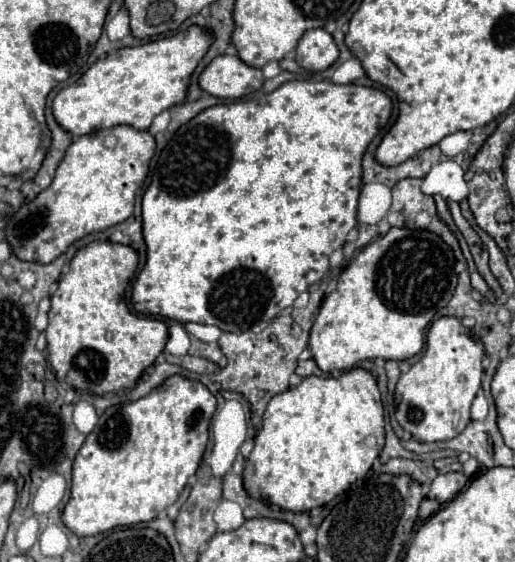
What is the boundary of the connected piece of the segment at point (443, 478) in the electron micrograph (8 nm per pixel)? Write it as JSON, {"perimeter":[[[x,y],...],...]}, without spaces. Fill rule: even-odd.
{"perimeter":[[[460,472],[440,474],[432,482],[428,498],[438,500],[440,504],[446,504],[446,502],[450,502],[466,486],[466,482],[468,482],[468,478],[464,474],[460,474]]]}

